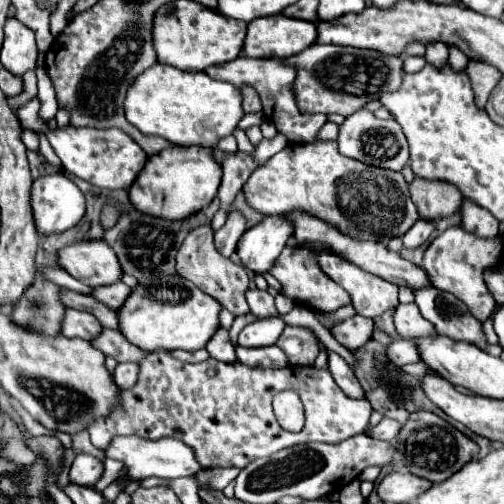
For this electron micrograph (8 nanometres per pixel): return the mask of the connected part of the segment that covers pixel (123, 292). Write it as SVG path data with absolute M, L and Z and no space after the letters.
M117 282L111 286L99 286L93 290L93 296L107 304L109 308L119 308L123 306L123 298L127 298L127 294L131 294L131 288L125 282Z

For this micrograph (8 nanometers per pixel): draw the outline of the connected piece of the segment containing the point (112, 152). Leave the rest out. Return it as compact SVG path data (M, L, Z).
M35 96L27 104L17 108L15 114L17 114L21 126L27 126L29 130L35 130L35 134L47 136L55 154L61 158L63 168L67 172L75 174L77 178L83 178L97 188L107 188L107 190L123 188L123 190L127 190L133 184L133 180L137 178L137 174L143 170L147 154L141 150L141 146L137 146L137 142L127 138L127 134L121 132L119 128L101 130L101 128L89 128L89 126L87 128L77 128L77 126L67 124L65 128L51 130L47 120L43 120L39 116L39 108L41 108L41 104L39 104L39 98Z

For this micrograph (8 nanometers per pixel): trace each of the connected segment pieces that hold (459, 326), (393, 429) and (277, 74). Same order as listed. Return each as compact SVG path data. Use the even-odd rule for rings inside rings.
M433 286L421 288L415 290L415 304L439 334L457 342L471 342L491 356L499 356L503 352L501 346L487 342L481 322L453 294Z
M383 418L383 420L379 422L379 426L377 426L377 428L373 428L373 430L369 432L369 436L377 438L377 440L393 440L393 438L395 438L395 434L399 434L401 426L403 426L403 424L401 424L401 422L397 422L397 420Z
M239 56L239 58L231 60L231 62L209 66L205 72L211 78L231 82L237 88L241 88L243 84L251 84L253 88L257 88L257 92L261 96L261 102L263 102L265 116L273 118L273 124L277 126L277 132L283 134L293 144L315 142L321 126L327 122L325 114L299 114L299 110L295 106L295 100L291 100L293 98L291 82L295 78L295 66L287 64L283 58L261 58L261 60L255 60L255 58Z

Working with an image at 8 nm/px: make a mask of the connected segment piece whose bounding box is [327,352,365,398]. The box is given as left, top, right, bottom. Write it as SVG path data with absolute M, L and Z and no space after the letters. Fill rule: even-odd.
M327 352L329 354L329 372L333 374L337 386L349 396L349 398L365 398L363 394L363 386L359 386L357 376L353 374L353 370L349 368L349 364L335 352Z

